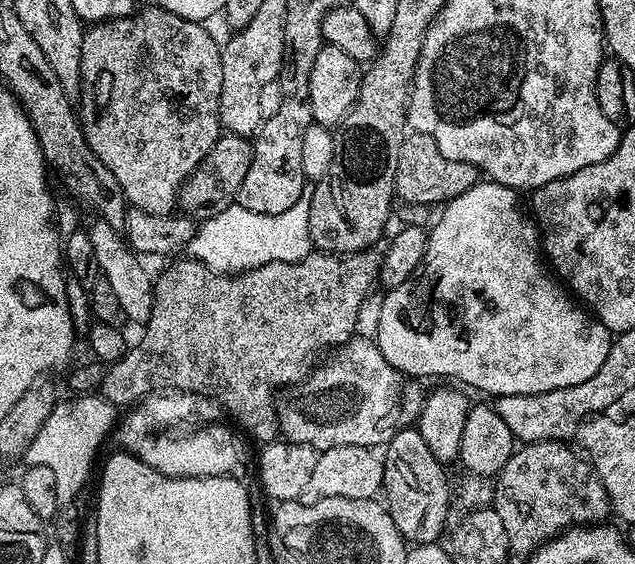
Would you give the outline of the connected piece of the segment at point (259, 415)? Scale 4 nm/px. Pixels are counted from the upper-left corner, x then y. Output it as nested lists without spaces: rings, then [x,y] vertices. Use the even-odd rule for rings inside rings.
[[[315,250],[312,251],[310,256],[301,258],[292,264],[289,262],[269,262],[265,266],[257,266],[247,272],[238,274],[214,272],[209,266],[202,264],[200,260],[192,260],[190,258],[179,260],[176,264],[169,265],[160,276],[157,276],[153,284],[151,315],[145,321],[147,329],[144,330],[143,337],[136,344],[134,341],[130,345],[129,351],[116,364],[110,365],[104,371],[103,380],[99,383],[97,389],[98,395],[105,397],[109,403],[116,406],[122,406],[122,404],[134,405],[144,397],[166,389],[212,396],[218,400],[224,413],[228,417],[231,415],[253,439],[263,440],[262,442],[274,441],[281,432],[281,416],[277,411],[277,400],[275,404],[275,391],[278,388],[287,388],[290,384],[296,383],[295,385],[298,385],[306,380],[316,367],[317,361],[320,359],[319,351],[322,348],[328,347],[327,349],[334,350],[339,345],[346,344],[348,340],[356,335],[357,329],[355,327],[359,324],[359,311],[362,310],[363,303],[366,302],[367,295],[371,292],[371,287],[376,287],[379,278],[380,259],[380,253],[375,250],[344,256]]]

